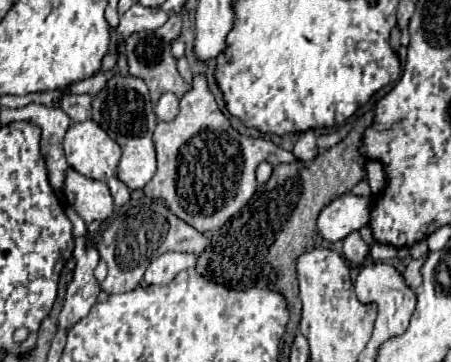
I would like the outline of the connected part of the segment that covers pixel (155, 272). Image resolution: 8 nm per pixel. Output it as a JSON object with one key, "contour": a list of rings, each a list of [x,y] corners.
{"contour":[[[165,252],[161,254],[155,262],[149,264],[145,272],[145,282],[147,284],[169,284],[179,272],[193,268],[197,262],[195,254],[185,254],[185,252]]]}

